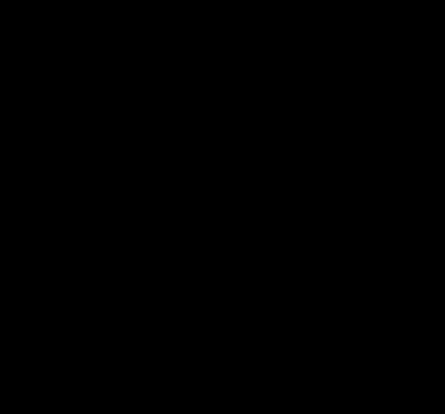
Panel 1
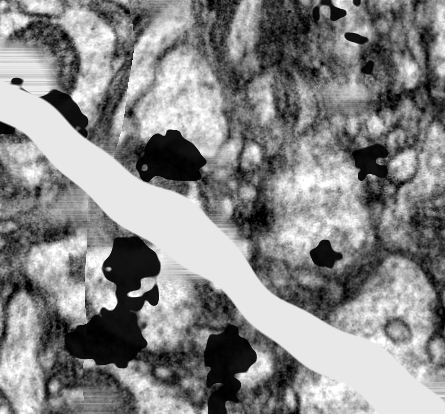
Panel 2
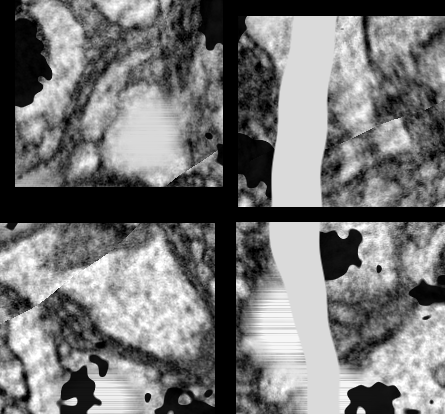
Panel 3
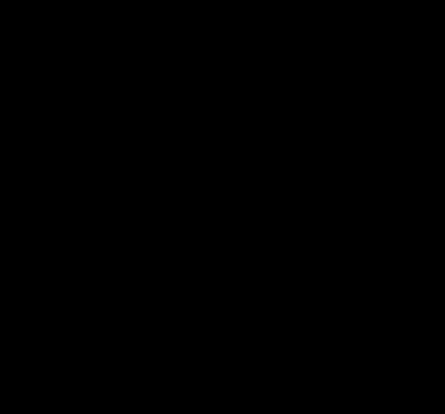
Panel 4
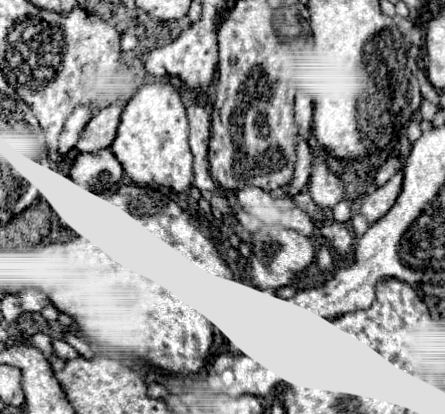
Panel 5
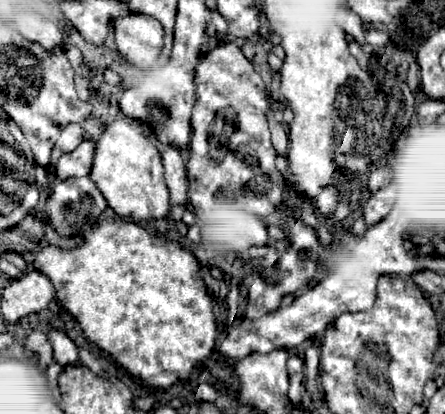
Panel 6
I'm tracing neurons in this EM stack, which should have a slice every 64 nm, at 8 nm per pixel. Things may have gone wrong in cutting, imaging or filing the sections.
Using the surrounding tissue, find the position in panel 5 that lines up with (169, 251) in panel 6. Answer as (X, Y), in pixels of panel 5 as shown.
(188, 220)

